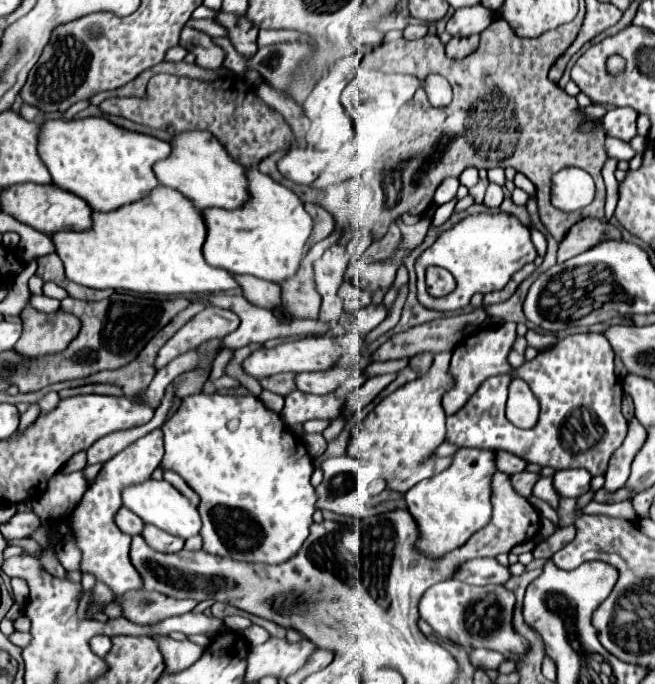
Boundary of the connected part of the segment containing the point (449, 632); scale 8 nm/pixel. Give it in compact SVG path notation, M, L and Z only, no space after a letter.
M444 580L426 590L420 600L420 618L424 618L440 638L462 646L498 650L510 660L528 648L528 642L512 628L514 594L504 586L468 586L458 580Z

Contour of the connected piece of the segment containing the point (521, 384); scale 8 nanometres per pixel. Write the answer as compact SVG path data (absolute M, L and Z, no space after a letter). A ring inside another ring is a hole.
M519 378L513 379L506 403L508 420L518 428L530 429L536 424L539 412L539 402L526 382Z

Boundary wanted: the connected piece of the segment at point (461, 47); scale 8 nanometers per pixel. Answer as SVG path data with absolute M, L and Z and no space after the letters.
M479 35L468 36L468 38L452 38L446 44L446 54L452 60L462 60L462 58L466 58L468 54L472 54L478 48L479 41Z

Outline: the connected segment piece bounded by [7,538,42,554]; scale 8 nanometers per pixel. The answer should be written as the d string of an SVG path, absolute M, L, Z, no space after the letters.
M23 538L21 540L16 539L16 540L10 540L7 541L8 545L16 545L19 547L22 547L26 553L32 554L35 553L36 551L41 551L42 548L40 545L32 540L31 538Z

